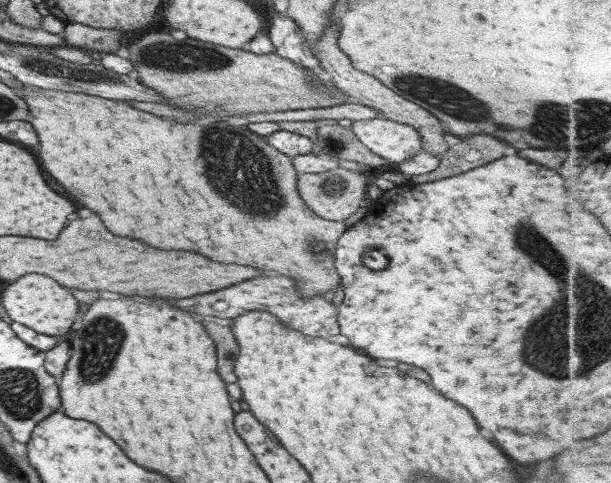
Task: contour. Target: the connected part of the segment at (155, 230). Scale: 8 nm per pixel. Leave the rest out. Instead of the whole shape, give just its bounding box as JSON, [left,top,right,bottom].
[22,87,348,297]

